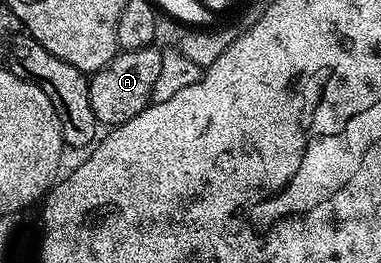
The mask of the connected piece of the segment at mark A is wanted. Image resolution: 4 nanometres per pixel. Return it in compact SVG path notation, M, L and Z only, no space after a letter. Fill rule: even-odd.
M155 46L120 51L101 71L91 72L88 80L90 109L94 109L97 124L111 129L138 117L153 102L160 74L164 71L164 59Z

